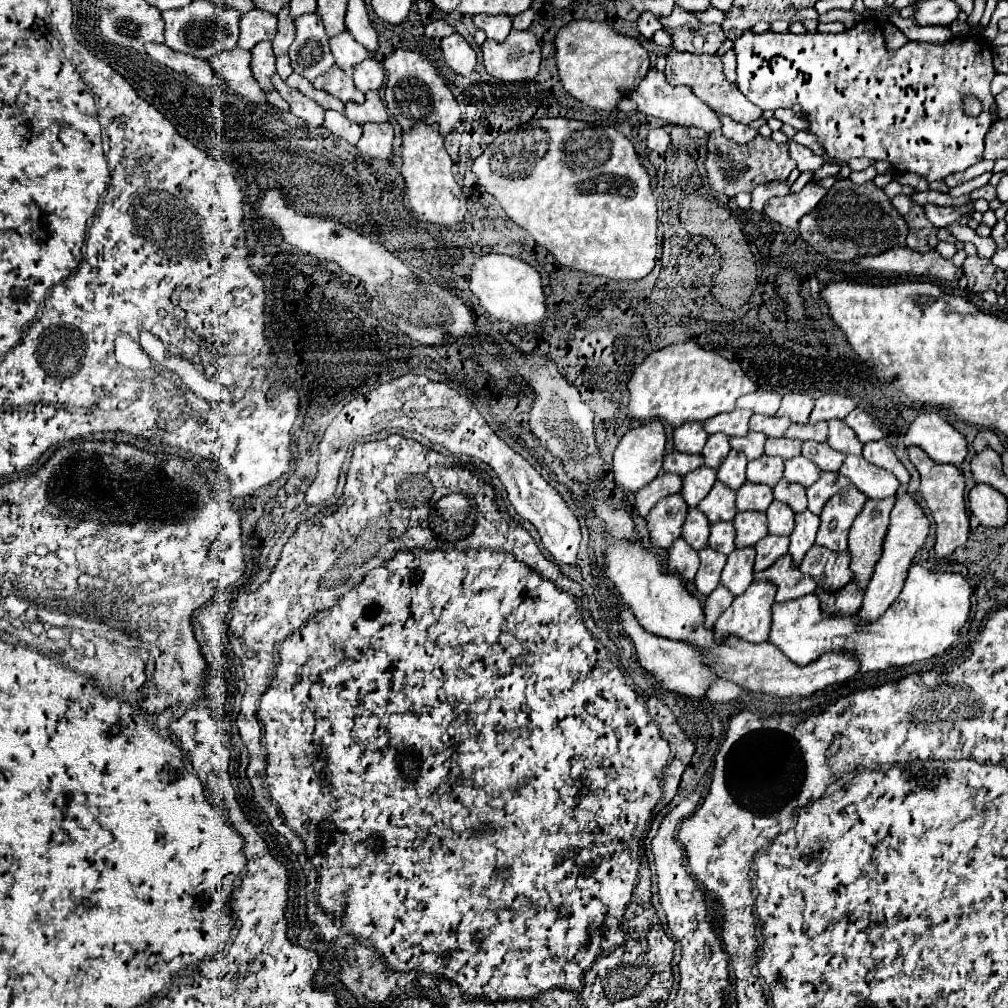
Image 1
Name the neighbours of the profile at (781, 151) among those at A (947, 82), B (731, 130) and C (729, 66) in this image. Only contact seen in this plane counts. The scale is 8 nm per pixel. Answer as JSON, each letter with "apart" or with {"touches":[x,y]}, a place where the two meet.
{"A":"apart","B":{"touches":[736,141]},"C":"apart"}

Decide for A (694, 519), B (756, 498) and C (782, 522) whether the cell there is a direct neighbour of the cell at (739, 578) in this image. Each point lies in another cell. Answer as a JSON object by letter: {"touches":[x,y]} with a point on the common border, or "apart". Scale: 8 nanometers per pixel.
{"A":"apart","B":"apart","C":"apart"}

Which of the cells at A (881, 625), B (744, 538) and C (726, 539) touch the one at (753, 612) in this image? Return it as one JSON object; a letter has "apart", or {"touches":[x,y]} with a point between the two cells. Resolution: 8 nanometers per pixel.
{"A":{"touches":[771,621]},"B":"apart","C":"apart"}

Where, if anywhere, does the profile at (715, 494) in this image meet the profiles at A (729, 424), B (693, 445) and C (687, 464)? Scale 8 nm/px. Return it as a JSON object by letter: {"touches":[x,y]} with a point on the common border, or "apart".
{"A":"apart","B":"apart","C":"apart"}

